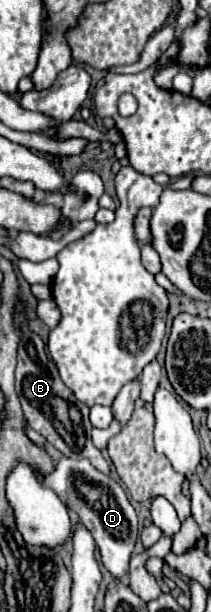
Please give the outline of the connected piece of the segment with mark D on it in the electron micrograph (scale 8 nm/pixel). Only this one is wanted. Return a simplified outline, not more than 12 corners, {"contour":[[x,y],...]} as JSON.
{"contour":[[87,459],[35,477],[79,515],[113,577],[129,577],[137,515]]}

